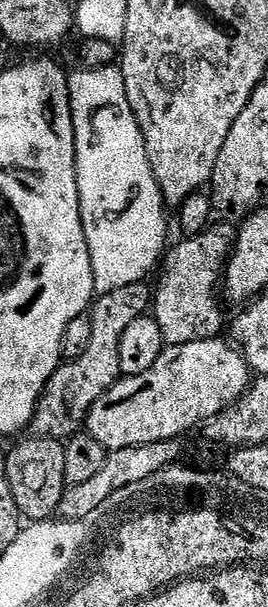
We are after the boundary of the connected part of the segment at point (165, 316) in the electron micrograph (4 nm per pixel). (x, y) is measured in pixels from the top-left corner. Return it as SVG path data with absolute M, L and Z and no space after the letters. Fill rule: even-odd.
M206 229L204 232L197 235L186 236L182 238L183 241L179 242L174 248L173 246L168 250L166 254L163 268L163 275L159 281L159 285L156 287L153 293L153 318L156 320L157 324L160 327L160 331L163 333L164 341L168 346L173 346L175 344L189 344L191 341L199 341L205 339L214 339L218 338L222 332L223 327L223 313L219 307L219 301L217 299L217 291L219 295L219 286L223 277L224 266L228 262L228 258L233 249L233 239L232 236L225 235L221 231L213 231L214 229Z

